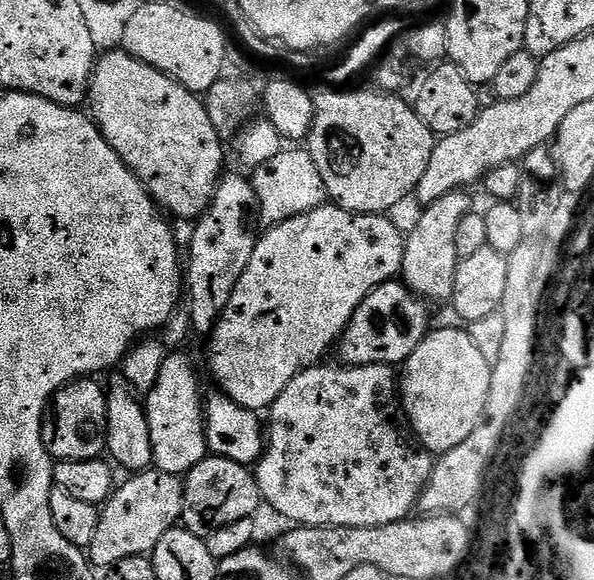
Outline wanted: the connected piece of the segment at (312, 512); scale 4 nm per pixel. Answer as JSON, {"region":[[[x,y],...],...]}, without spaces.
{"region":[[[326,365],[299,372],[270,405],[264,449],[256,463],[263,503],[298,526],[376,528],[409,519],[432,476],[436,458],[416,441],[400,417],[400,382],[395,367]]]}

